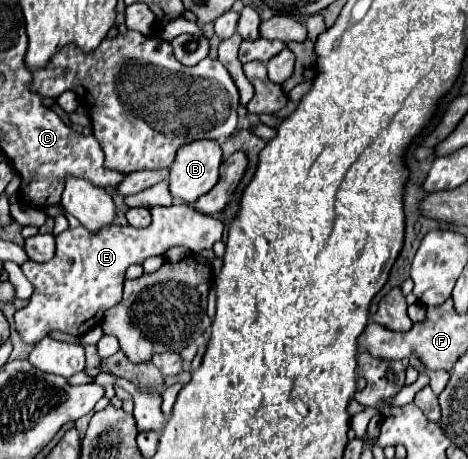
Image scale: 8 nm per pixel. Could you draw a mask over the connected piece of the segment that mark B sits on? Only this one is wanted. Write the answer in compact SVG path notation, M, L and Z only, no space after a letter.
M214 139L182 145L170 167L170 193L176 201L194 203L218 181L222 149Z

